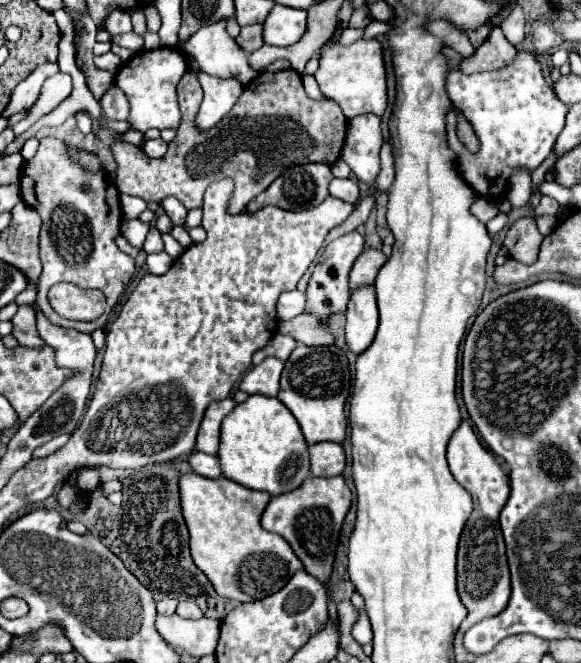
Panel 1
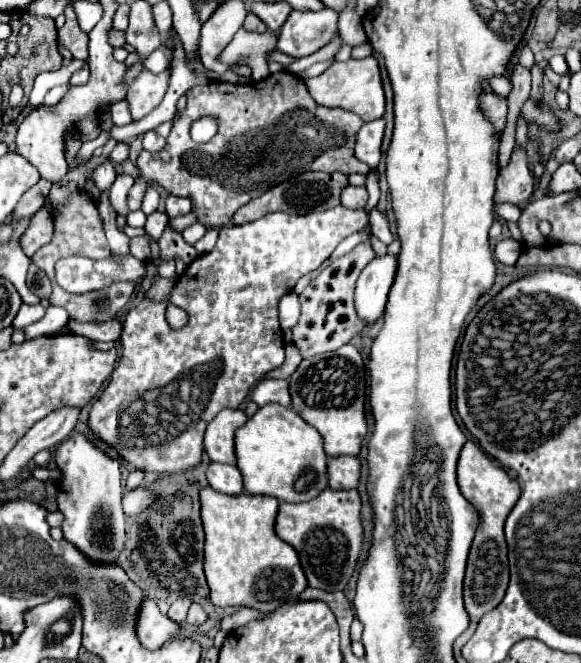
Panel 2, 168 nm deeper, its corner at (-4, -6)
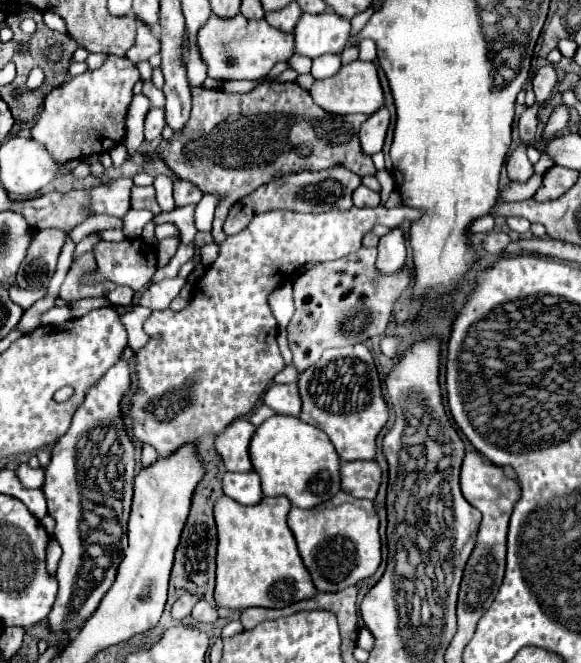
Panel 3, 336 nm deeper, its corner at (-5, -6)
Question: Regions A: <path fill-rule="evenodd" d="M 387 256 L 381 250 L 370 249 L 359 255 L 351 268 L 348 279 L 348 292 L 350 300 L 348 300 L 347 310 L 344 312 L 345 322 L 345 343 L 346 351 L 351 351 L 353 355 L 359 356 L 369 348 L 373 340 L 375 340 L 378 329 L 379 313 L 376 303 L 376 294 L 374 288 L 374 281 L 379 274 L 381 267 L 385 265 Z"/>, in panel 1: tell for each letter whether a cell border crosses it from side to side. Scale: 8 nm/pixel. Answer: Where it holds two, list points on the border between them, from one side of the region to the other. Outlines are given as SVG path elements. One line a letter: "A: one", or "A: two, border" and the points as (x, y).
A: two, border (373, 286), (360, 287), (351, 296)

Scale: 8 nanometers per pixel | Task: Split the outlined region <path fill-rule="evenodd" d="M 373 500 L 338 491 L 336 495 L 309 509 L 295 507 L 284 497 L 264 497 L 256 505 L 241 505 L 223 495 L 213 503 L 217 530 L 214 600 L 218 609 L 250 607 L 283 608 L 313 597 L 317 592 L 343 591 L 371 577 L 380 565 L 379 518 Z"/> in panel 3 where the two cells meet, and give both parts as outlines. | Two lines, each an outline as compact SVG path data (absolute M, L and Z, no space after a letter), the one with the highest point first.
M340 490L316 507L290 508L287 525L317 592L343 591L376 573L381 561L381 543L379 518L374 507L373 500L358 499Z
M226 495L213 503L217 530L214 600L218 609L283 608L317 593L287 525L292 506L287 498L266 496L250 506Z

